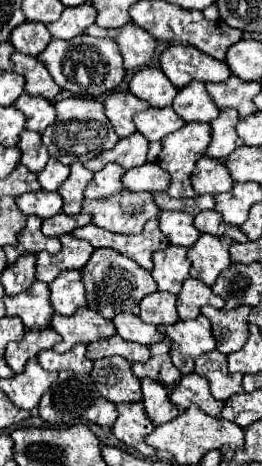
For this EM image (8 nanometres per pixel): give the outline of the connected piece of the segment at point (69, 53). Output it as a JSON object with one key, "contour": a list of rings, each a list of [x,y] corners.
{"contour":[[[82,34],[72,40],[50,40],[48,48],[38,56],[38,60],[48,68],[50,76],[62,90],[68,90],[80,98],[98,98],[106,92],[112,92],[124,80],[118,44],[108,38],[98,40]]]}

